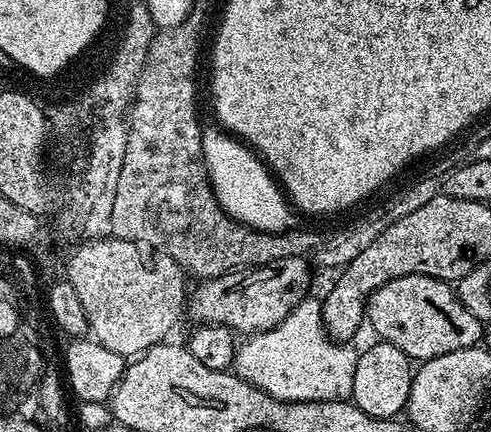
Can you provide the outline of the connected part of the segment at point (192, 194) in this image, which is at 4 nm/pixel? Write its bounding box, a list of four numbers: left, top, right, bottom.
[111,16,319,280]

